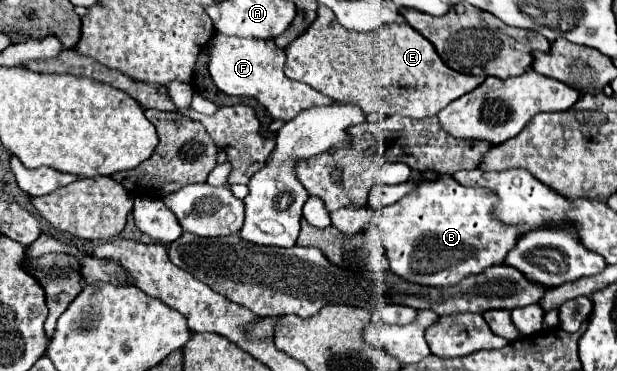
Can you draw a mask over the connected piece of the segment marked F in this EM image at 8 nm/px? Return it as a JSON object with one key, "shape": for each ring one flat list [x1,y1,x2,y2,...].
{"shape":[[214,34,212,40,208,42,208,54,210,54,208,72,212,74,212,80,218,86,218,90,228,96,256,98,270,112,270,116,274,120,280,118,280,120,288,122,306,108,332,104,330,98,316,92,308,84,286,78,286,74,284,74,286,54,284,54,284,50,280,50,274,44,274,40,254,40,254,38,236,38,236,36]]}

